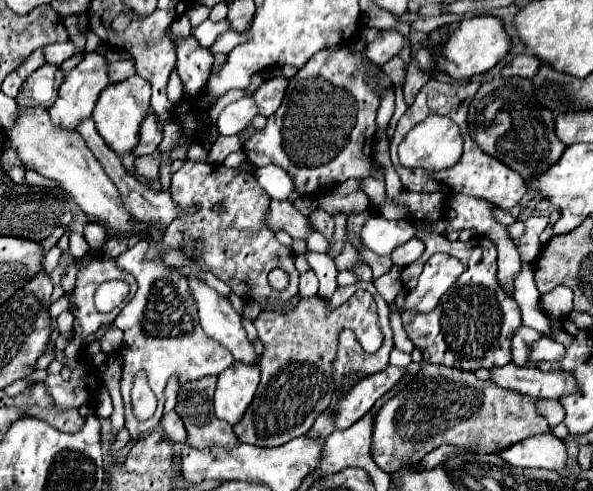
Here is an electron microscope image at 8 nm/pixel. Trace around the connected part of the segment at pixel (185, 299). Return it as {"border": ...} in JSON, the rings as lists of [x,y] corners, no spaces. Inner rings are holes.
{"border":[[[140,240],[136,246],[132,246],[130,250],[118,256],[118,266],[134,274],[138,282],[138,292],[134,300],[128,302],[114,320],[114,326],[124,332],[124,344],[120,350],[120,356],[124,360],[122,398],[124,398],[124,410],[126,410],[126,428],[132,440],[144,434],[150,434],[152,428],[158,426],[164,410],[164,400],[166,400],[164,388],[172,374],[180,376],[180,386],[182,386],[190,380],[198,380],[208,374],[220,374],[234,364],[230,350],[226,350],[220,342],[204,334],[198,322],[196,302],[188,288],[188,280],[180,274],[178,268],[164,264],[160,252],[152,260],[148,260],[146,250],[148,250],[148,240]],[[138,370],[148,372],[148,384],[158,398],[158,408],[150,418],[150,422],[138,422],[132,416],[130,388],[132,388],[132,378]]]}

